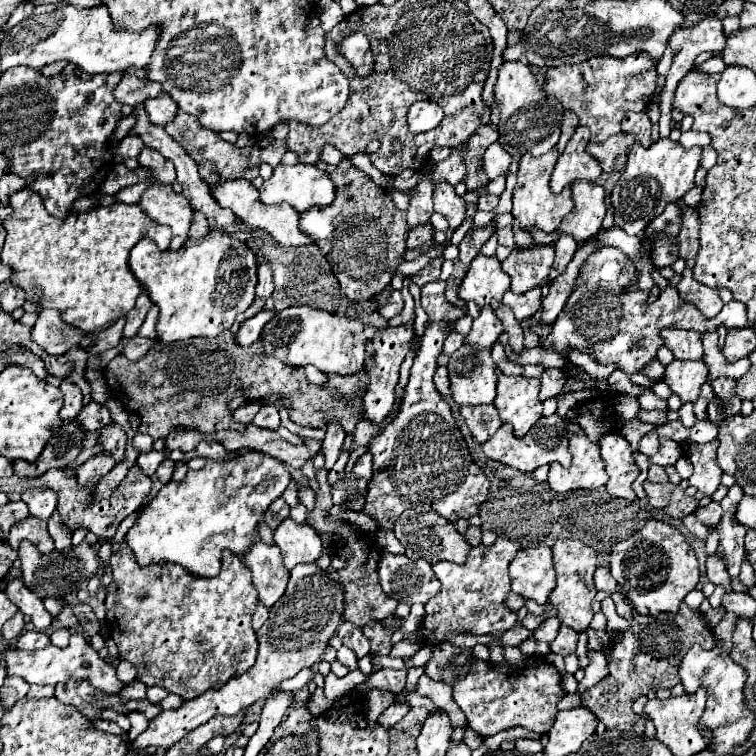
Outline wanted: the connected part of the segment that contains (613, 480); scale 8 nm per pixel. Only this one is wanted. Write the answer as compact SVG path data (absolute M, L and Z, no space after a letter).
M606 433L598 441L602 459L606 463L608 483L606 489L612 497L622 497L628 501L636 499L636 493L632 489L632 481L638 477L640 469L634 465L630 443L624 439L622 433Z

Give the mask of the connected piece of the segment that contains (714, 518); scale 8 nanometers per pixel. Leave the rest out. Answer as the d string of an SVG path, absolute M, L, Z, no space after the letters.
M712 501L708 507L698 507L698 509L694 509L692 515L696 515L698 521L702 521L704 525L714 527L714 525L720 521L720 517L722 517L722 509L720 509L720 503L714 503L714 501Z

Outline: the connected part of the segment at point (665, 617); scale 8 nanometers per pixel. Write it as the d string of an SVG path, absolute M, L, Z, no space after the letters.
M682 609L678 613L658 613L656 617L638 615L636 611L632 611L632 619L628 619L628 623L628 629L620 633L620 641L608 645L608 677L582 693L582 705L592 709L608 731L620 729L644 733L644 723L632 711L634 701L650 691L670 689L678 685L678 665L688 649L692 645L714 649L716 641L700 611Z

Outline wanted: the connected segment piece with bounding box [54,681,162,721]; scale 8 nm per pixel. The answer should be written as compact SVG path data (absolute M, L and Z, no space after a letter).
M68 681L56 687L54 697L62 703L74 705L86 719L94 721L100 715L100 709L112 707L118 713L128 713L128 711L142 711L148 719L156 717L162 709L158 705L148 703L146 699L142 701L124 701L118 695L108 695L108 693L98 693L98 689L90 689L88 681Z

